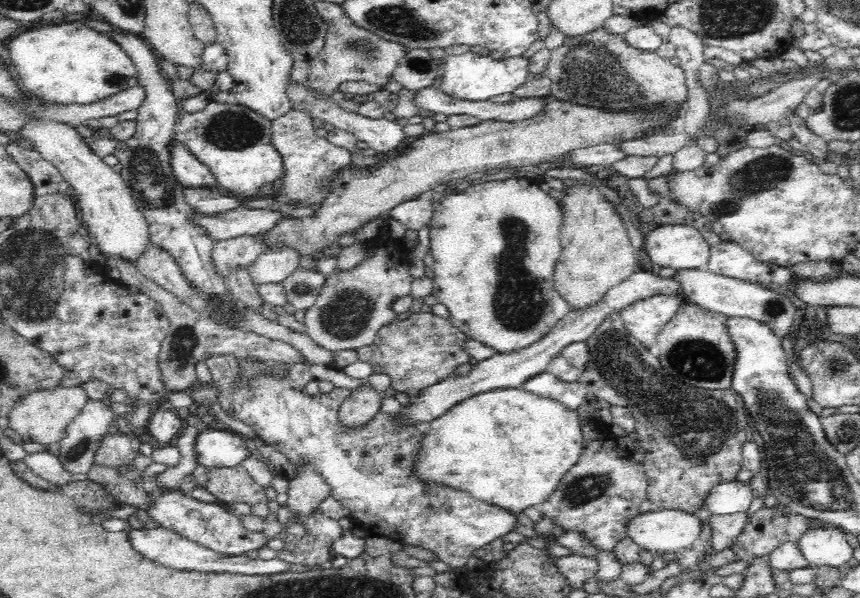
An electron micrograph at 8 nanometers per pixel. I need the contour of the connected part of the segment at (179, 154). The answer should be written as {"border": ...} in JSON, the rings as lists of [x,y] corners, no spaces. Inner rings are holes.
{"border":[[[173,143],[172,170],[181,185],[185,188],[216,188],[216,178],[209,168],[206,168],[199,160],[194,159],[188,149],[180,143]]]}

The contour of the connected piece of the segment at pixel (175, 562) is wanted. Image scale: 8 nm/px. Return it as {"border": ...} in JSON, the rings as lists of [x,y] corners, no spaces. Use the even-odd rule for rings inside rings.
{"border":[[[161,527],[141,530],[133,529],[129,537],[137,552],[146,556],[149,560],[154,560],[157,564],[162,564],[162,566],[174,568],[175,570],[229,572],[232,574],[245,575],[278,574],[290,571],[288,564],[282,563],[282,561],[278,561],[276,558],[272,558],[272,560],[262,560],[258,557],[255,560],[250,560],[250,558],[245,555],[228,559],[228,557],[216,555],[214,552],[206,551],[206,549],[202,549],[202,547],[190,543],[189,540],[180,538],[180,535],[176,535],[174,532]]]}

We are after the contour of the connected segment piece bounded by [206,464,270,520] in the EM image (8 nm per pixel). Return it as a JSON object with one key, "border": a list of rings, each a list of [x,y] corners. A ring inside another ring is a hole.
{"border":[[[241,464],[230,468],[209,468],[208,492],[224,504],[249,504],[253,514],[265,520],[270,514],[265,488],[258,485]]]}

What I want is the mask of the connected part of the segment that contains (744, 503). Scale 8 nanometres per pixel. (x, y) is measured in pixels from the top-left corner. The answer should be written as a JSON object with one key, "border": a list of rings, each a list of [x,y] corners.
{"border":[[[726,481],[710,490],[704,508],[712,515],[728,515],[749,510],[754,499],[751,486],[740,481]]]}

